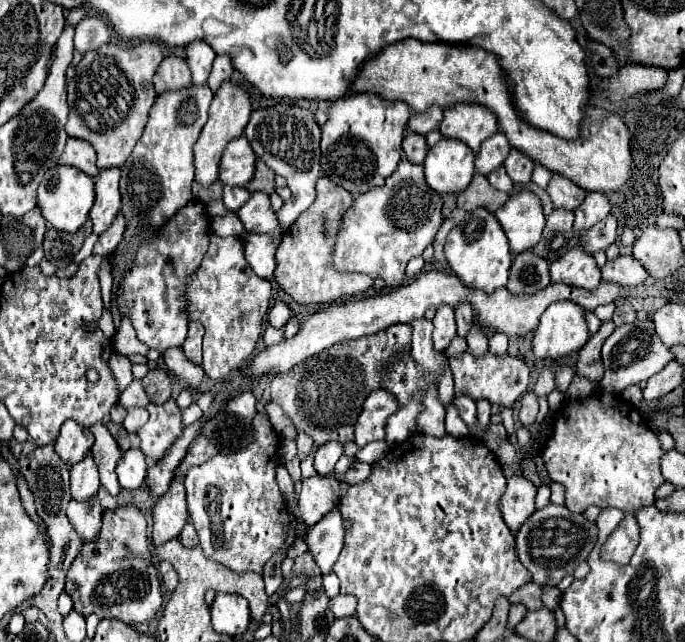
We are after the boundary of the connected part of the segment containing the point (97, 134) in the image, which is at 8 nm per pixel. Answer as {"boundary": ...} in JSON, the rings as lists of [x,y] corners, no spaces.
{"boundary":[[[143,42],[143,44],[105,44],[103,48],[95,52],[87,52],[87,56],[81,58],[81,62],[75,68],[75,78],[67,84],[67,98],[69,98],[69,120],[67,120],[67,134],[73,138],[81,138],[89,142],[97,152],[97,168],[109,170],[109,168],[123,168],[123,164],[129,160],[137,140],[141,138],[149,110],[157,98],[153,90],[153,76],[163,60],[163,48],[155,42]]]}

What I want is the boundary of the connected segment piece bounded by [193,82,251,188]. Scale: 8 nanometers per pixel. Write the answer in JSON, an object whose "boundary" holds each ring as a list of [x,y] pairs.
{"boundary":[[[227,82],[223,84],[223,88],[219,88],[219,92],[215,94],[211,108],[209,108],[209,122],[205,124],[205,128],[201,130],[201,136],[195,144],[195,182],[199,182],[201,186],[209,188],[219,180],[219,162],[223,158],[223,152],[227,148],[227,144],[235,138],[239,138],[249,122],[251,116],[251,98],[245,90],[241,90],[237,84]]]}

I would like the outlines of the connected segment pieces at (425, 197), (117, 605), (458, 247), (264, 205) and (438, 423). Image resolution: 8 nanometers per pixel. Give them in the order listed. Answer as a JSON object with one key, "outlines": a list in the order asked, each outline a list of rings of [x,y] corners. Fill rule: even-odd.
{"outlines":[[[[401,160],[385,186],[359,194],[341,216],[333,248],[333,268],[337,272],[367,274],[373,280],[381,276],[385,286],[397,288],[405,280],[407,262],[421,256],[433,244],[441,224],[441,196],[425,184],[423,166]]],[[[123,506],[103,512],[101,536],[95,544],[85,544],[73,560],[67,572],[65,592],[83,616],[97,614],[99,618],[117,618],[133,626],[157,614],[163,604],[161,580],[147,546],[147,522],[137,508]]],[[[477,208],[469,214],[465,214],[457,226],[449,232],[445,242],[445,258],[451,268],[451,272],[461,278],[461,282],[467,288],[475,288],[481,292],[495,292],[497,288],[503,288],[507,284],[509,268],[511,268],[511,252],[507,238],[503,236],[503,230],[499,228],[499,222],[495,216],[483,208]]],[[[263,192],[251,194],[251,198],[247,200],[247,204],[243,204],[243,208],[237,212],[237,216],[241,216],[239,220],[243,222],[247,232],[267,234],[273,238],[275,246],[281,244],[283,228],[279,226],[279,220],[275,216],[275,210],[271,208],[271,200],[267,194],[263,194]]],[[[429,388],[427,400],[425,400],[425,410],[419,414],[417,420],[417,430],[425,432],[427,436],[441,438],[445,436],[445,408],[437,400],[437,392]]]]}

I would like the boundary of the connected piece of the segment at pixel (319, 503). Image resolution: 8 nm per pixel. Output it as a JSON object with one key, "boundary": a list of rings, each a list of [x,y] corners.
{"boundary":[[[311,476],[303,480],[303,492],[299,498],[301,520],[307,526],[317,524],[331,510],[337,508],[339,502],[339,480],[335,476]]]}

